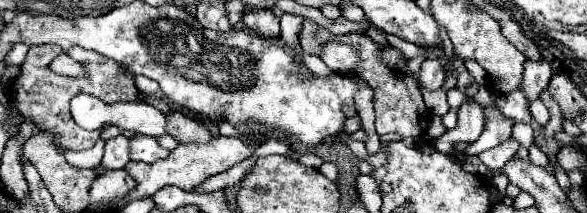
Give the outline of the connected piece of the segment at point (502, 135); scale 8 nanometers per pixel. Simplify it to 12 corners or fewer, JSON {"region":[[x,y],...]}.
{"region":[[483,106],[485,130],[467,154],[481,152],[511,138],[515,120],[497,106]]}

